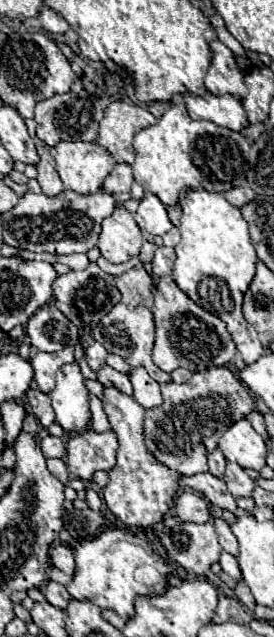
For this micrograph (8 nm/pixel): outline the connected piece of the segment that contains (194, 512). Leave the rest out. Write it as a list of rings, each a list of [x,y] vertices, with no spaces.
[[[183,491],[177,499],[177,517],[183,521],[193,521],[193,523],[207,523],[211,519],[209,507],[205,499],[199,493],[193,491]]]

